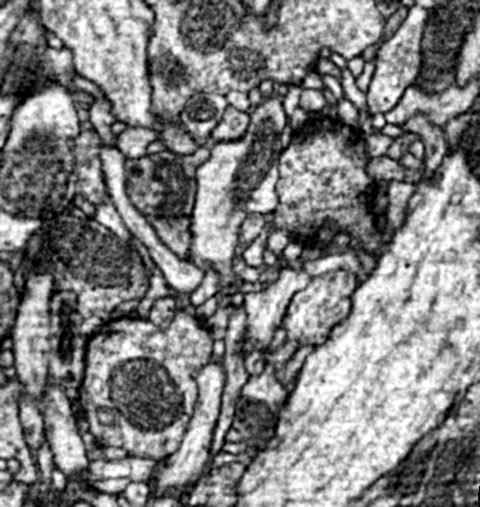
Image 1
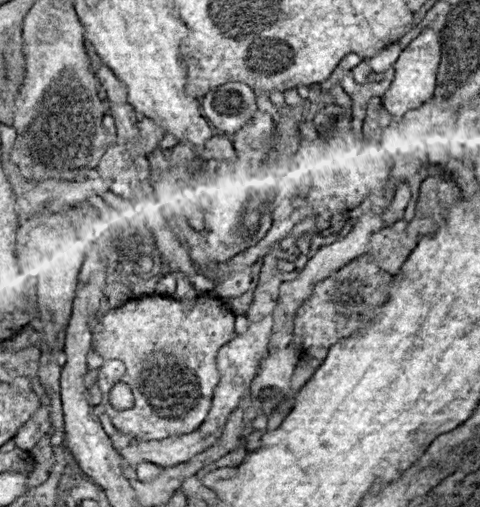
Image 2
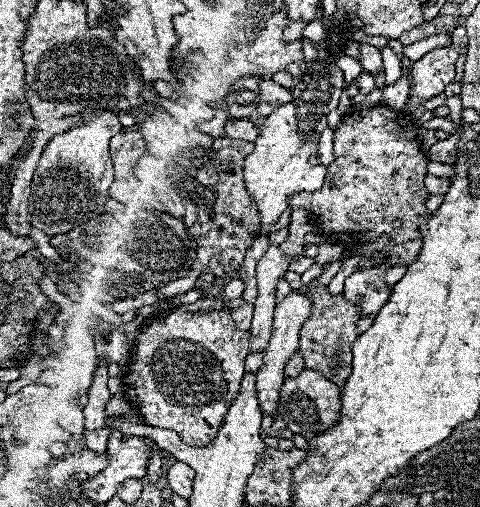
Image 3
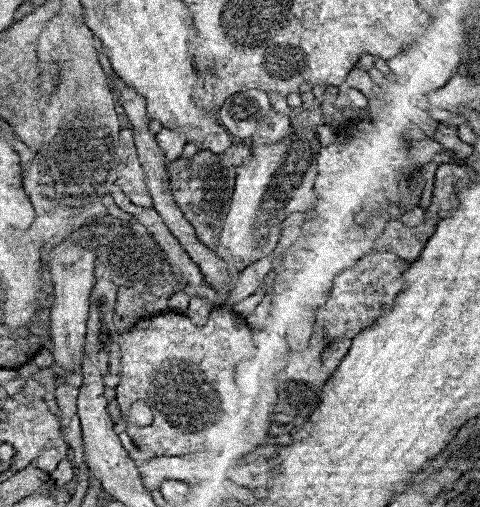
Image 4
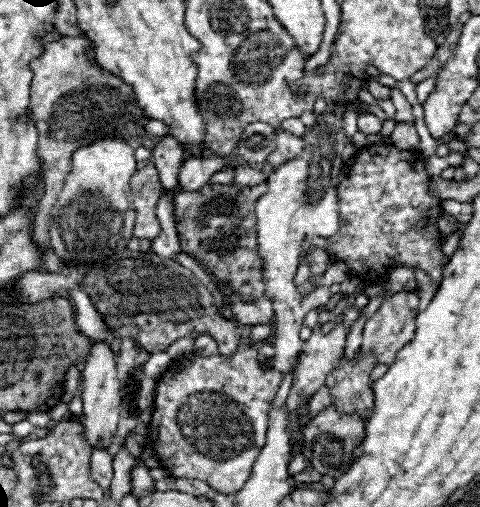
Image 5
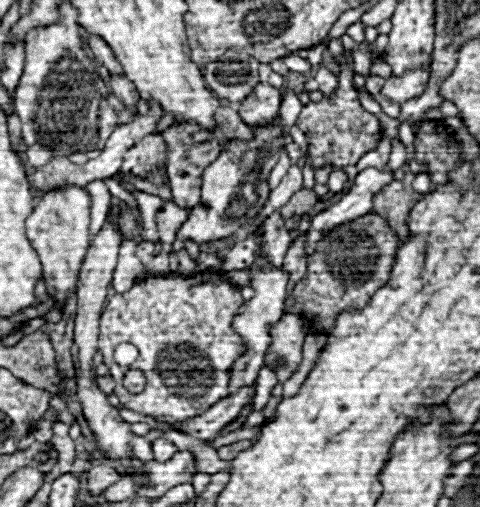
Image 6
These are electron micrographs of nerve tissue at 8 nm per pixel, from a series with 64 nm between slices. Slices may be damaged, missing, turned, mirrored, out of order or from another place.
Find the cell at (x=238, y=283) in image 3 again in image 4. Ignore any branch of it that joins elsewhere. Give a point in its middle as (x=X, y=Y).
(x=248, y=281)

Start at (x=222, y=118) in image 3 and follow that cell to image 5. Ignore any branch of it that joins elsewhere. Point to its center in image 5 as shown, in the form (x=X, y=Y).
(x=226, y=178)

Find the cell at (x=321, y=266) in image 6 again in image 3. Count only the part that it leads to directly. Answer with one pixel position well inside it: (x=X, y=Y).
(x=367, y=290)

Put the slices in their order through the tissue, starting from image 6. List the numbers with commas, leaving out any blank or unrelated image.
6, 2, 4, 1, 5, 3

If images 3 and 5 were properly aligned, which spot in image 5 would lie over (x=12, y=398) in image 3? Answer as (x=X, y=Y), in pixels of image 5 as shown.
(x=45, y=441)

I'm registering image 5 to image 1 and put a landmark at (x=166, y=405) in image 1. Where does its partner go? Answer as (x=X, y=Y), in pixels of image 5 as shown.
(x=236, y=436)

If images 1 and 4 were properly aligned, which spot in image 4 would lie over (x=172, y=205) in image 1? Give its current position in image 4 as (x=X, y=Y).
(x=210, y=203)

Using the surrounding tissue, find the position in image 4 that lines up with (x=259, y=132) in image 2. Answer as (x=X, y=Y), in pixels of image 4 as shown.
(x=278, y=137)

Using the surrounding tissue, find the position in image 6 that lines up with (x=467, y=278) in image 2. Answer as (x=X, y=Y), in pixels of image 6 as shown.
(x=469, y=230)

